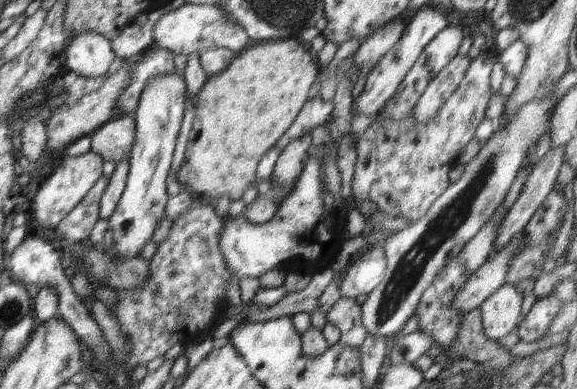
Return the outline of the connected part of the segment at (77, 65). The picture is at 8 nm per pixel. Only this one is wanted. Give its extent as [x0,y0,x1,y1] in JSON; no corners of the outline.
[64,28,116,78]

